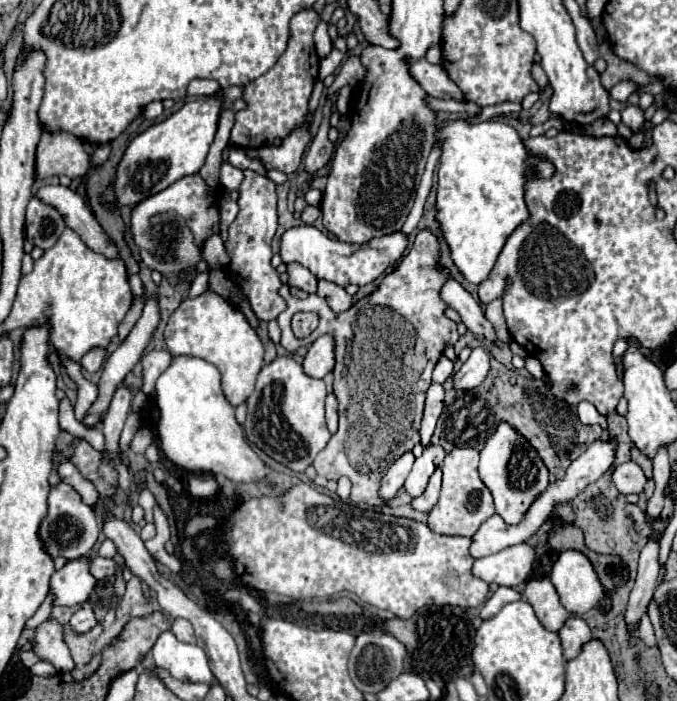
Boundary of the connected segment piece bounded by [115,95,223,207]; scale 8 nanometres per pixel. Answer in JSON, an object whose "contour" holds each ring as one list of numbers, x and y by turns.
{"contour":[[213,95,205,99,187,101,179,111,169,115,165,121,151,125,147,131,137,135,125,149,123,159,117,167,115,195,119,205,137,205,143,197,163,191,179,177,197,173,207,157,207,151,217,133,223,97]]}

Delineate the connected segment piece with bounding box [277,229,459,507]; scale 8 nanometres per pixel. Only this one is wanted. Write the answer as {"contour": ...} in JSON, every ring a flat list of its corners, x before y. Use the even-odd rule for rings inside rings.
{"contour":[[421,229,415,237,411,251,401,259,401,263,383,277,381,285,367,297,359,299,351,309,343,313,333,313,329,305,321,297,307,297,295,299,283,285,279,295,285,299,287,309,279,313,277,321,281,327,281,345,295,353,297,345,309,345,311,337,331,335,335,339,335,383,333,393,339,401,339,429,327,443,327,447,315,457,313,467,319,475,327,479,349,477,353,483,351,501,365,503,371,507,385,507,387,503,379,497,379,485,385,477,387,469,405,453,411,451,413,445,419,441,419,425,423,415,425,393,431,387,431,373,437,361,441,359,445,347,455,345,459,341,457,323,445,317,447,303,441,299,441,287,451,279,447,267,439,267,439,239,429,231],[297,311,313,311,319,315,319,327,307,339,297,339,291,331,291,317]]}

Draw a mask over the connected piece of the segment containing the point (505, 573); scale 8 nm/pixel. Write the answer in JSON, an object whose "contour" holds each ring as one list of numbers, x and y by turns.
{"contour":[[521,543,521,545,511,545,499,553,475,559,471,571,475,577,487,583,515,587,517,583,527,579,533,561,535,561,533,547]]}

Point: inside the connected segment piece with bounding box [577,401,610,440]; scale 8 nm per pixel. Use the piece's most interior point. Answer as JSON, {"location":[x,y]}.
{"location":[587,414]}

